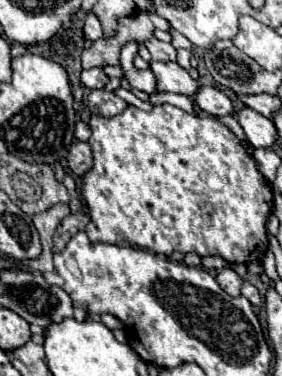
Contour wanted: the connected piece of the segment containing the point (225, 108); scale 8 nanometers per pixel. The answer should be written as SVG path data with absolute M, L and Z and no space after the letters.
M201 87L195 95L195 101L199 103L199 107L209 113L209 115L215 115L215 117L223 117L223 115L233 115L235 109L233 109L233 103L231 99L215 89L215 87Z

